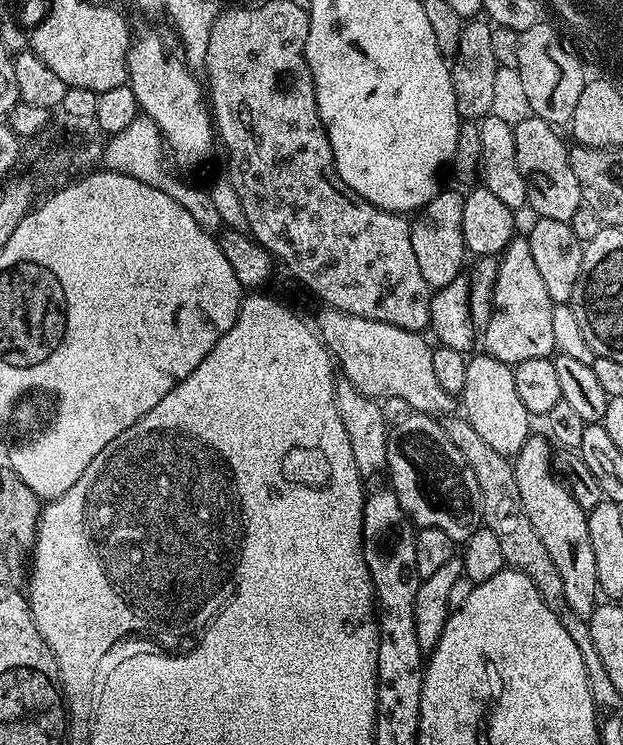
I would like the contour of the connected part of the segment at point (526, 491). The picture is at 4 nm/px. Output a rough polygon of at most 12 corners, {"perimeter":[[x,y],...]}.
{"perimeter":[[547,435],[514,457],[518,494],[570,610],[600,592],[588,513],[552,471]]}

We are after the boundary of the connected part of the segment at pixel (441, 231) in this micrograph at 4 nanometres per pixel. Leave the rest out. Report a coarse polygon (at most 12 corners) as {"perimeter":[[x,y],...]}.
{"perimeter":[[461,193],[415,213],[410,246],[437,290],[466,268]]}

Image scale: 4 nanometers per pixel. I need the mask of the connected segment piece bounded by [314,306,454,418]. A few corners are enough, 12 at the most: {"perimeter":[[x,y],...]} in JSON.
{"perimeter":[[320,306],[314,328],[362,394],[444,418],[419,332]]}

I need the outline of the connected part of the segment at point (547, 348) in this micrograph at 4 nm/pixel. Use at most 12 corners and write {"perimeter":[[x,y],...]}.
{"perimeter":[[527,239],[499,257],[487,355],[556,352],[552,299]]}

